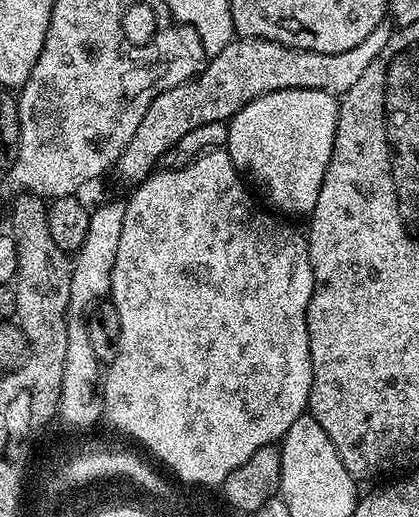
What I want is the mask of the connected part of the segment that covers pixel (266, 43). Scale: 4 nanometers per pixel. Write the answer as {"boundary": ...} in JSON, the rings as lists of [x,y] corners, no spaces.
{"boundary":[[[382,22],[378,29],[354,45],[354,49],[346,49],[346,53],[314,53],[269,39],[233,38],[222,53],[211,56],[205,62],[204,70],[196,78],[188,79],[182,85],[174,85],[174,89],[166,89],[166,93],[150,101],[146,117],[142,117],[134,137],[130,137],[126,149],[122,149],[116,158],[114,172],[129,185],[144,182],[157,170],[162,153],[166,153],[166,149],[175,145],[183,135],[209,121],[222,123],[231,120],[247,103],[266,93],[282,89],[318,89],[331,91],[337,97],[343,96],[362,78],[362,73],[366,73],[374,57],[386,49],[386,41],[390,41],[393,30],[391,22]]]}

